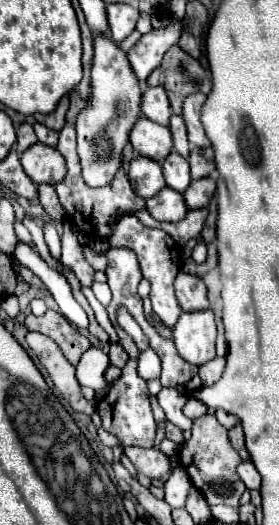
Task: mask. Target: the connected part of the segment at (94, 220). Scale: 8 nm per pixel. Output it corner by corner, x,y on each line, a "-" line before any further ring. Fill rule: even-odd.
71,92
71,108
67,112
67,124
65,128
59,132
59,144
57,144
57,150
63,154
65,162
67,162
67,176
63,178
63,182
57,184
57,194
59,194
59,200
63,204
63,208
67,210
67,214
71,216
73,222
77,222
79,230
83,230
87,236
95,238
95,234
103,236
103,238
109,238
109,232
111,228
115,226
115,220
131,210
141,210
145,208
145,200
139,198
129,180
125,178
125,170
119,170
115,180
105,186
105,188
89,188
83,178
81,178
81,166
79,166
79,158
77,158
77,152
75,152
75,116
79,114
79,110
83,108
85,100
79,98
75,92

